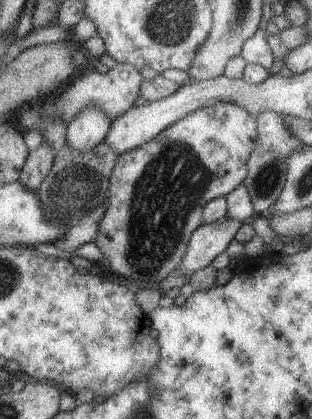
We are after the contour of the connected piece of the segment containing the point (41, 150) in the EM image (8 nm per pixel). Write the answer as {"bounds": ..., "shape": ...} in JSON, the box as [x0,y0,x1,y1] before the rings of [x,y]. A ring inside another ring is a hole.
{"bounds":[18,142,55,192],"shape":[[[42,142],[37,149],[28,152],[25,165],[18,179],[24,188],[32,192],[39,191],[42,181],[53,167],[55,154],[45,142]]]}

